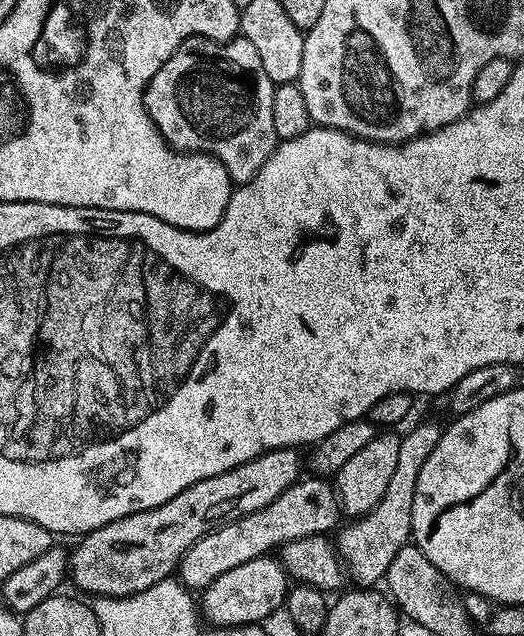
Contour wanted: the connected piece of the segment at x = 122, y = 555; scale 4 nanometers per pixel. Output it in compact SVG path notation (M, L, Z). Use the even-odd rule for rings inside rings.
M281 447L264 453L228 473L196 481L172 501L156 509L120 517L108 525L81 536L68 555L68 579L90 597L123 599L140 593L162 579L171 578L178 570L184 553L210 531L242 519L248 513L264 509L284 489L298 482L304 471L304 459L293 447ZM303 467L303 471L302 471Z

